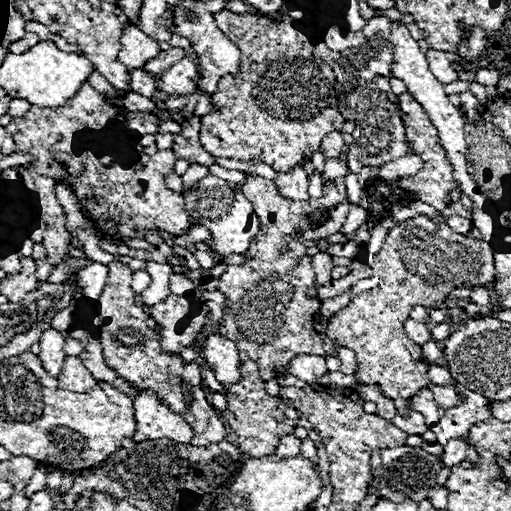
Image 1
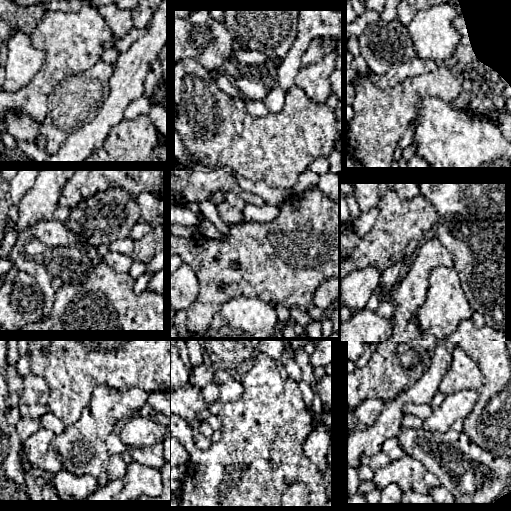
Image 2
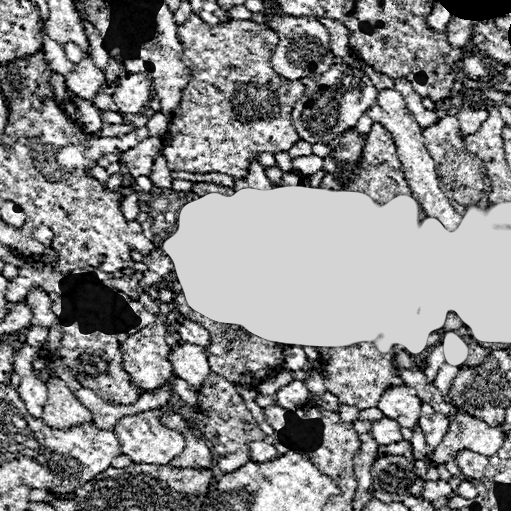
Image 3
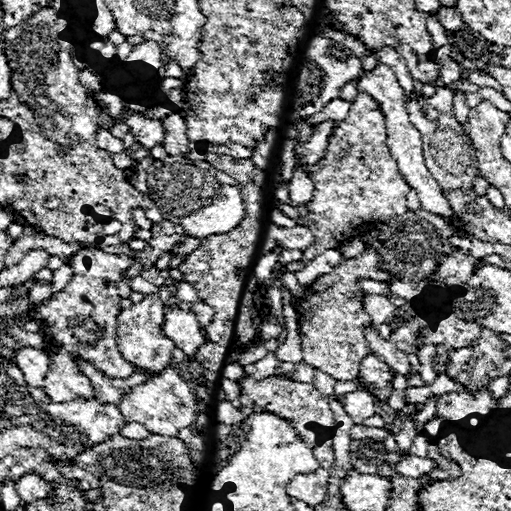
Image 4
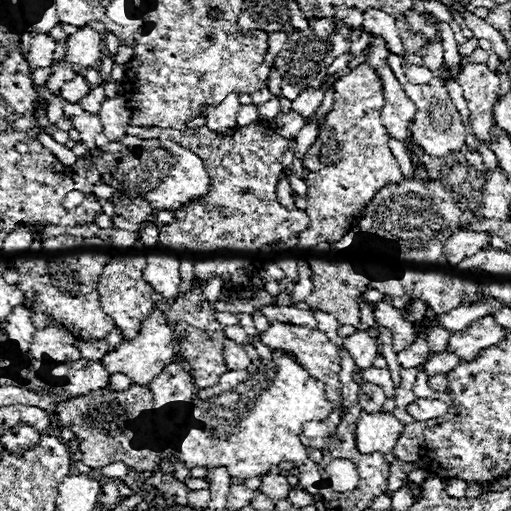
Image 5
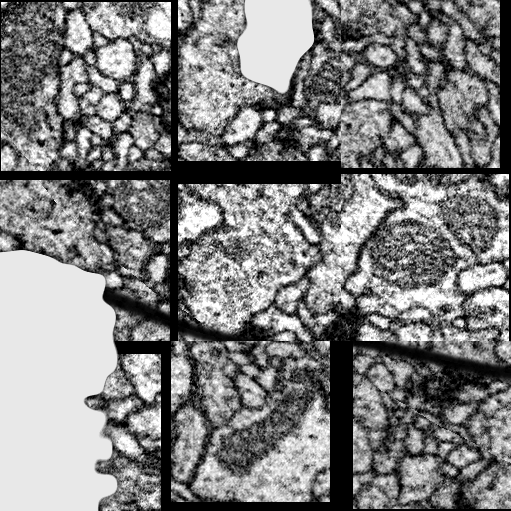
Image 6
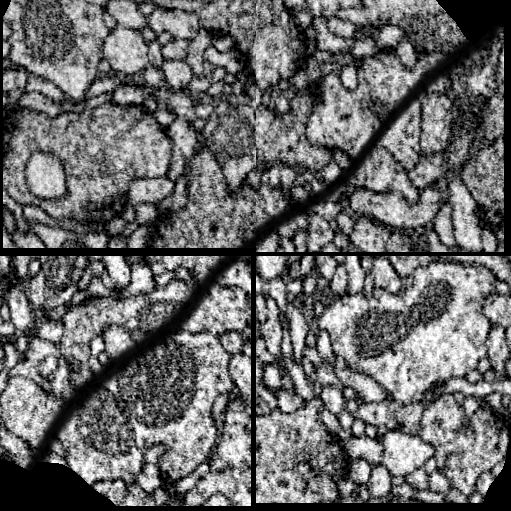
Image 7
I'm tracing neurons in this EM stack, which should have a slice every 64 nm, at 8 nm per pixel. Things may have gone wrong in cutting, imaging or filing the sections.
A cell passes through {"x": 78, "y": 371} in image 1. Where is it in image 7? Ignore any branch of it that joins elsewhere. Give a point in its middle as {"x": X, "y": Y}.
{"x": 438, "y": 112}

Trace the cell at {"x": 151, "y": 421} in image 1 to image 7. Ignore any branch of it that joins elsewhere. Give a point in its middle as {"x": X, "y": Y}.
{"x": 392, "y": 210}

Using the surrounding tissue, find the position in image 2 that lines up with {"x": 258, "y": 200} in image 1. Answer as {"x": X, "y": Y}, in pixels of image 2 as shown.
{"x": 212, "y": 306}

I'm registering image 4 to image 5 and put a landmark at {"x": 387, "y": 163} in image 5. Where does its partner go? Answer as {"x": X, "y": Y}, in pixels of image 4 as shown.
{"x": 393, "y": 184}

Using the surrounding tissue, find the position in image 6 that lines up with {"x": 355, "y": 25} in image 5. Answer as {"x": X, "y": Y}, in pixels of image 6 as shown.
{"x": 359, "y": 58}

